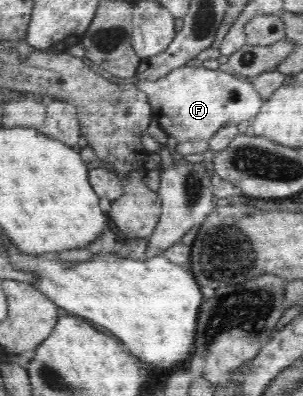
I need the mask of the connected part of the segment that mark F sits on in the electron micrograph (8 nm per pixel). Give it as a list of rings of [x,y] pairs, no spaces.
[[[182,66],[168,72],[159,80],[138,80],[135,84],[141,92],[147,94],[153,117],[167,137],[178,142],[186,140],[209,140],[225,124],[241,124],[253,120],[265,101],[250,80],[237,78],[221,69],[211,70],[206,67]]]

